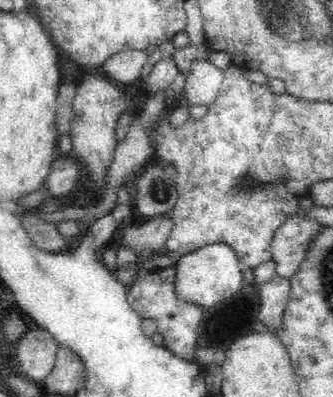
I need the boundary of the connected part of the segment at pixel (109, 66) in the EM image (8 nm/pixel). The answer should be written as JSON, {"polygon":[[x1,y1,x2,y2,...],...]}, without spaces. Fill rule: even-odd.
{"polygon":[[125,50,109,56,101,64,101,72,111,80,117,82,119,86,133,84,135,80,141,80,141,70,147,64,149,54,145,50]]}

